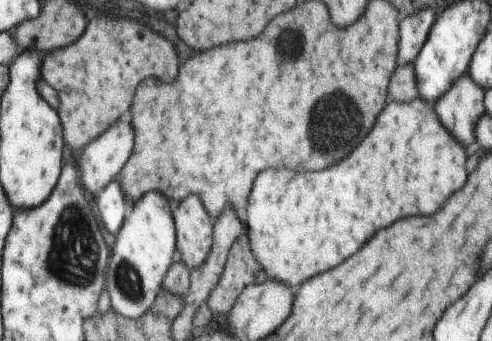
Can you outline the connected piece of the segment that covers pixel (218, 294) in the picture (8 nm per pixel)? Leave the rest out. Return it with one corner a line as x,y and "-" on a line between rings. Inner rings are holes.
243,231
230,248
222,276
211,291
210,299
207,300
207,306
213,317
223,318
229,314
238,296
247,286
259,284
266,278
266,270
254,256
249,238

